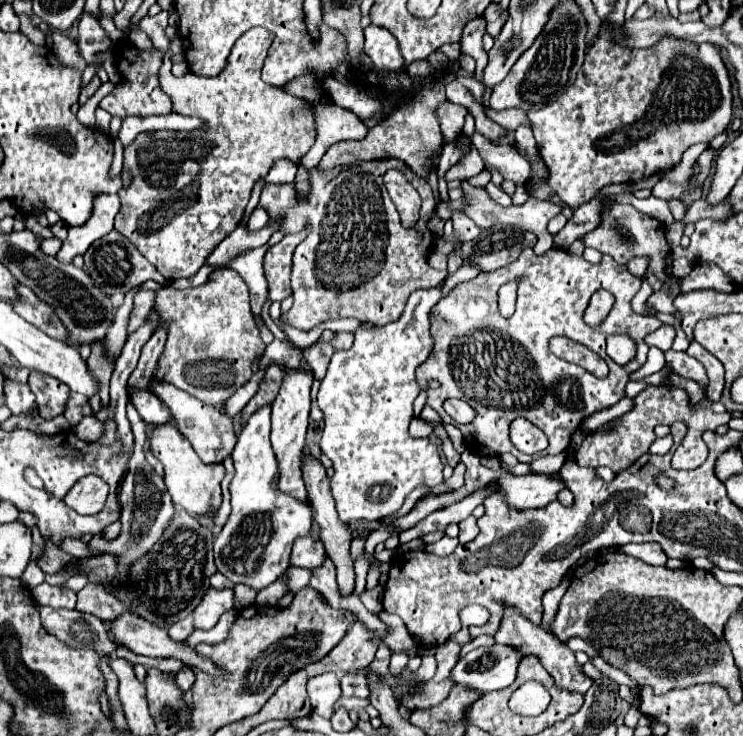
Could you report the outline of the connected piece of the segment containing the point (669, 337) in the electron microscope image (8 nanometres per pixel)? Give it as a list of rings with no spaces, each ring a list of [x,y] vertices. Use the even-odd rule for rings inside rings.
[[[669,325],[659,327],[657,331],[653,331],[653,333],[649,333],[649,335],[645,337],[645,343],[647,343],[647,345],[661,347],[663,351],[671,349],[671,343],[673,343],[673,327],[669,327]]]

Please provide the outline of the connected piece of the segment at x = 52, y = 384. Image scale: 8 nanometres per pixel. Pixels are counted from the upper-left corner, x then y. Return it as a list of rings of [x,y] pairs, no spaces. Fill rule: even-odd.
[[[31,373],[29,387],[37,397],[37,409],[43,419],[55,419],[63,413],[63,407],[69,399],[69,387],[61,381],[55,381],[51,375]]]

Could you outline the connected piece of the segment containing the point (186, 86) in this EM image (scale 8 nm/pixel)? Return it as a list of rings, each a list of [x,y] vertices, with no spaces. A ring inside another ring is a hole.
[[[251,29],[241,39],[237,39],[227,65],[219,75],[189,77],[187,73],[185,77],[163,77],[163,83],[171,83],[171,91],[181,89],[183,93],[195,93],[195,105],[205,105],[205,111],[201,111],[201,115],[205,117],[205,125],[197,131],[143,132],[123,151],[123,169],[131,173],[131,185],[121,187],[117,193],[121,199],[121,209],[115,217],[115,229],[131,239],[131,243],[135,243],[135,247],[149,259],[149,263],[157,267],[157,271],[167,281],[193,277],[199,267],[205,265],[207,255],[241,223],[253,183],[259,177],[267,175],[273,161],[291,159],[293,163],[299,163],[299,159],[315,143],[317,123],[313,105],[305,99],[293,97],[281,89],[263,83],[263,79],[259,77],[261,59],[265,59],[271,41],[271,31]]]

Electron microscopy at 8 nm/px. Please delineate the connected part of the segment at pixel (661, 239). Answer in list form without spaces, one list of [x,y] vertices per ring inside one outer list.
[[[605,199],[605,209],[603,209],[603,219],[601,219],[601,225],[589,233],[583,235],[583,243],[585,247],[595,247],[595,249],[601,249],[601,253],[609,253],[617,263],[621,265],[627,265],[633,257],[649,257],[649,267],[647,267],[647,273],[653,273],[661,283],[667,283],[667,255],[669,255],[669,243],[665,239],[665,227],[645,215],[645,213],[639,213],[633,205],[623,205],[623,203],[617,203],[613,199]]]

